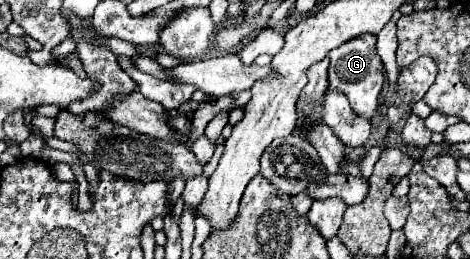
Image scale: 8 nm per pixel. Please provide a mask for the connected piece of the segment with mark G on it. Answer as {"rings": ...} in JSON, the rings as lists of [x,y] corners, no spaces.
{"rings":[[[361,35],[329,53],[329,89],[343,93],[355,115],[373,119],[377,115],[377,101],[383,89],[383,63],[375,51],[375,35]]]}

